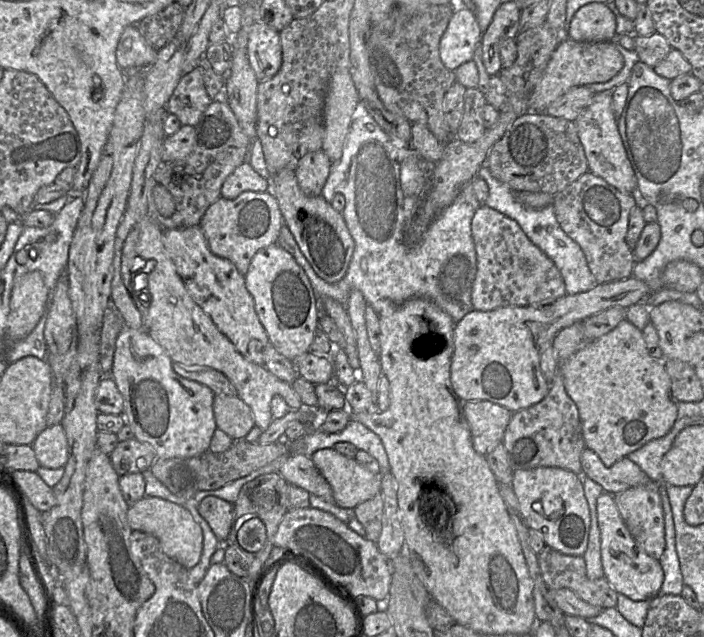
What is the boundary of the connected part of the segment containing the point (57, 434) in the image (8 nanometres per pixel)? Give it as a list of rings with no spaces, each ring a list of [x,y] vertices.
[[[61,424],[47,426],[31,446],[41,467],[58,469],[68,460],[67,437]]]

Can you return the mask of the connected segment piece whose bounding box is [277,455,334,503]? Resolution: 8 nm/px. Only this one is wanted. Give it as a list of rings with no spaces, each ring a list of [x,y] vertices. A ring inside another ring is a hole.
[[[305,455],[285,457],[277,464],[277,472],[290,484],[310,494],[334,503],[332,489],[315,467],[312,459]]]

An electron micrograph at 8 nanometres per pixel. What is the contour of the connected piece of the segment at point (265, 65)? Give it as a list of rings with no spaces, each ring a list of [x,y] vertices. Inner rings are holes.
[[[257,20],[248,34],[246,53],[258,81],[271,79],[282,64],[282,47],[279,32]]]

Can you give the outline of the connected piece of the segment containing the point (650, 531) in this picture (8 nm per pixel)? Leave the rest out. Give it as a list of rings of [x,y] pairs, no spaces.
[[[659,484],[632,487],[613,497],[632,537],[650,557],[659,560],[665,549]]]

